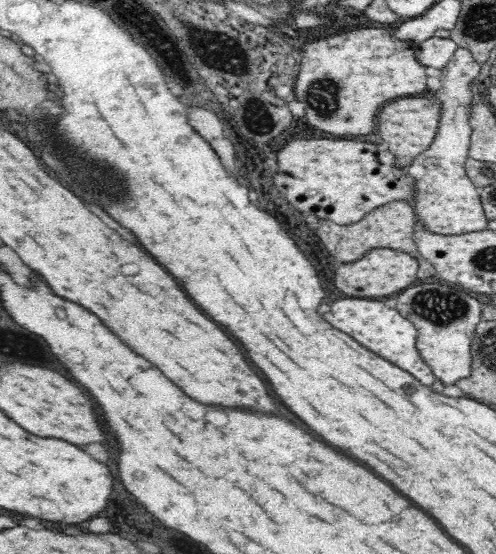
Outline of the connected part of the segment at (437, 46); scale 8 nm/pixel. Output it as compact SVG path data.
M432 36L415 46L415 56L422 66L442 69L457 49L452 38Z

